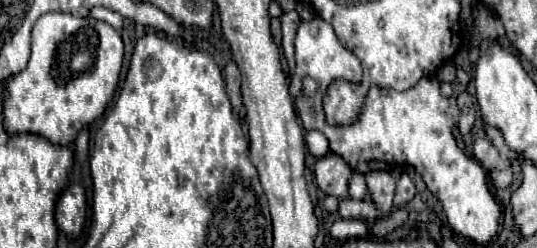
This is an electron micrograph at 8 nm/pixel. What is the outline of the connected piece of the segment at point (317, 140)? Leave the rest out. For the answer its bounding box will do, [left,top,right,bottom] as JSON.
[305,130,329,158]

